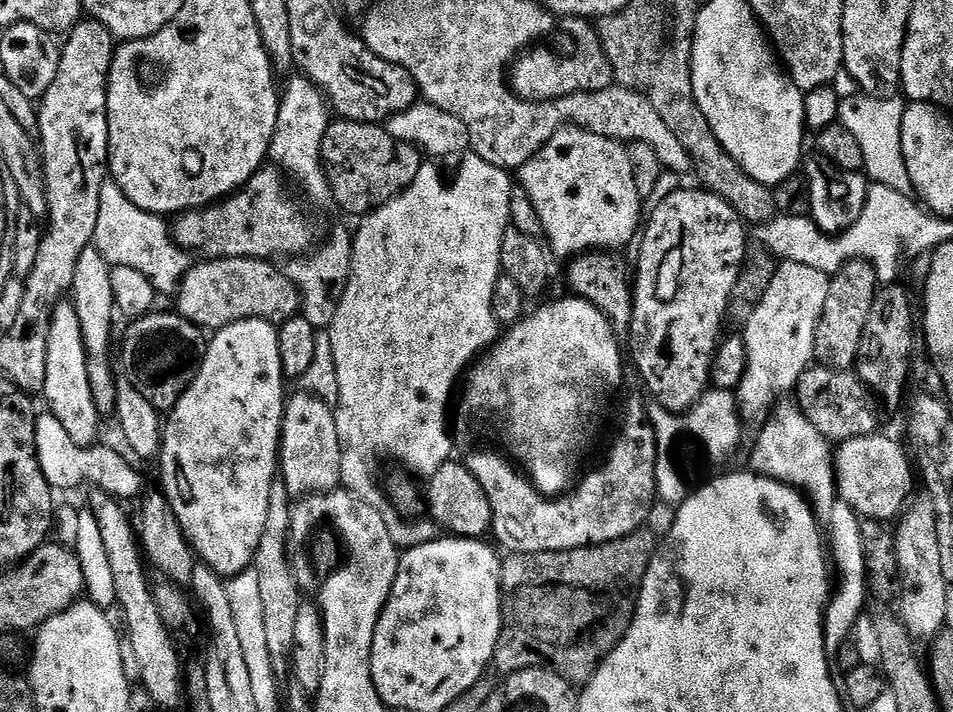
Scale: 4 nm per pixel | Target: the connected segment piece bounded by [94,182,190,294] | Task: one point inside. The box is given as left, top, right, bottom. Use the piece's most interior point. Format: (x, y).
(127, 236)

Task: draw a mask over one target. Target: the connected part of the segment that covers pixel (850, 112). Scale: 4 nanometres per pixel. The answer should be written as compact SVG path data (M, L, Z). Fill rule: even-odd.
M853 93L841 99L838 120L853 134L862 148L865 175L871 183L889 186L904 196L913 197L915 192L906 169L901 142L902 118L907 108L905 99L896 94L878 97L868 93Z

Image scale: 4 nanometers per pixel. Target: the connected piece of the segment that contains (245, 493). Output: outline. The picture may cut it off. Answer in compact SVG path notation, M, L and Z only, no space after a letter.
M243 320L219 329L209 339L208 349L204 355L202 366L194 378L194 382L182 394L179 402L167 413L166 423L162 428L162 443L158 457L160 464L160 480L164 497L174 506L174 514L178 514L178 522L186 534L192 551L203 563L209 564L218 575L231 578L249 571L253 567L258 550L258 542L262 542L262 530L266 530L266 513L270 510L270 490L272 483L278 479L280 463L280 427L284 421L284 405L286 403L286 381L282 370L282 354L278 354L277 325L265 320Z

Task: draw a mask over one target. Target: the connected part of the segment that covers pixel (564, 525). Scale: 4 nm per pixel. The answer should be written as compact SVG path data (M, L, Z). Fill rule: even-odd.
M640 396L625 402L620 433L609 446L604 465L585 476L583 473L575 487L555 498L539 492L507 455L496 452L476 452L466 463L490 498L491 535L509 553L565 552L626 538L647 525L652 505L658 500L656 431L648 423L646 400Z

